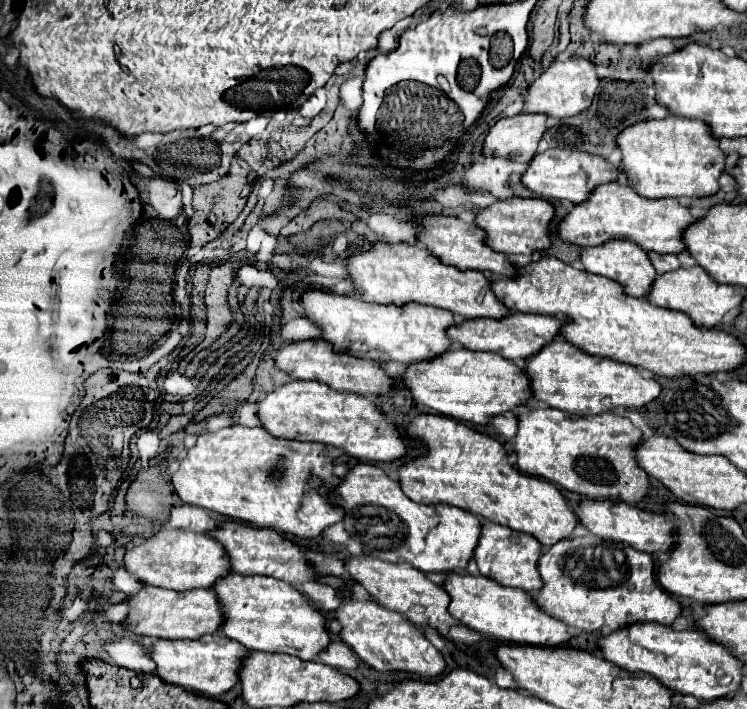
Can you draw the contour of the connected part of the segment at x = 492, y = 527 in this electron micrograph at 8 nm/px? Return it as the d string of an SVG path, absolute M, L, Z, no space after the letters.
M489 520L483 522L483 534L479 538L479 546L475 550L475 562L479 566L481 576L487 576L495 580L501 586L513 586L521 588L525 592L539 590L543 586L539 570L537 570L537 560L541 558L541 544L523 532L515 532L507 526L493 524Z

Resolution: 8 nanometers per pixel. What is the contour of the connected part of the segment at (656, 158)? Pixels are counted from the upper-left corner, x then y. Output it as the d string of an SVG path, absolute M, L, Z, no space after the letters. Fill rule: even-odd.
M667 116L665 120L647 120L625 128L619 138L617 146L623 152L623 168L627 170L627 178L631 186L641 196L647 198L705 198L713 196L719 190L719 178L725 174L725 158L727 154L719 148L719 138L711 134L711 128L703 120L695 118L681 118L681 116Z

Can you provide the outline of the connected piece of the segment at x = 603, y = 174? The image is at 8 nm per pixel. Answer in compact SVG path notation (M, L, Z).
M547 150L545 154L539 154L531 160L529 170L523 174L523 184L541 198L557 198L557 200L569 200L571 204L581 204L589 198L589 194L599 186L607 182L617 182L621 166L615 166L607 162L601 156L591 156L587 152L579 150Z

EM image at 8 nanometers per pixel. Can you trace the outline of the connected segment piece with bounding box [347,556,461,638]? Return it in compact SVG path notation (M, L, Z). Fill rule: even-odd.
M353 556L347 564L347 572L349 576L359 582L383 608L399 612L405 620L409 620L413 626L429 626L433 628L437 634L441 634L443 638L449 638L449 628L451 626L461 626L461 622L457 622L449 612L449 596L447 592L433 584L423 572L415 570L411 564L389 564L377 558L361 558L361 556Z

